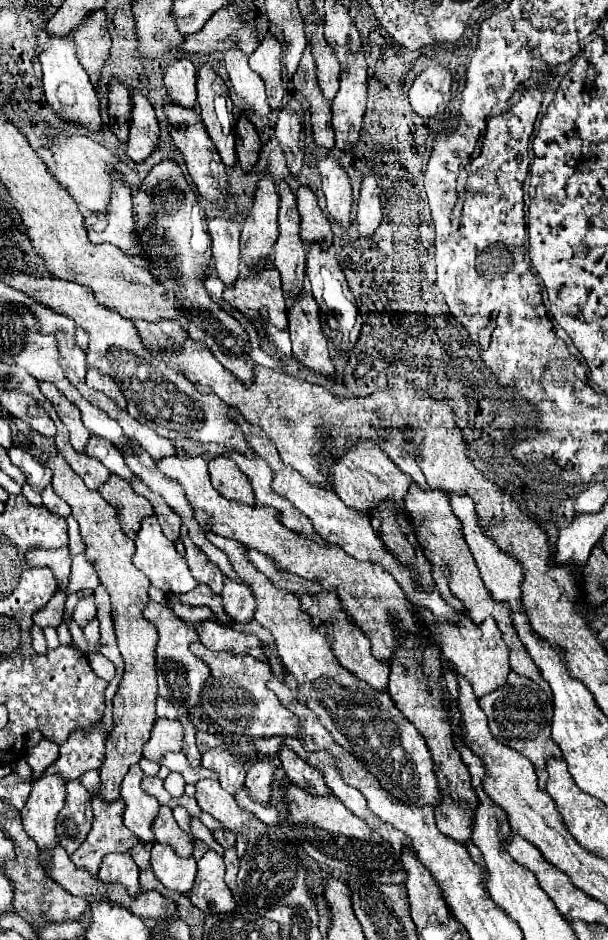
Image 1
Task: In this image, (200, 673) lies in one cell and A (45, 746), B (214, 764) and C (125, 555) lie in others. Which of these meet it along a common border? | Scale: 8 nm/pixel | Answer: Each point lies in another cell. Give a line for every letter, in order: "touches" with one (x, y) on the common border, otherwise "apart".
A: apart
B: apart
C: touches (155, 646)

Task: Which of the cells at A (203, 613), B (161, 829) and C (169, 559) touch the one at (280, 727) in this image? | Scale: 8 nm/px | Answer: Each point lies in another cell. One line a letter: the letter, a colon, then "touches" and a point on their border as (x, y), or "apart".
A: apart
B: apart
C: apart

